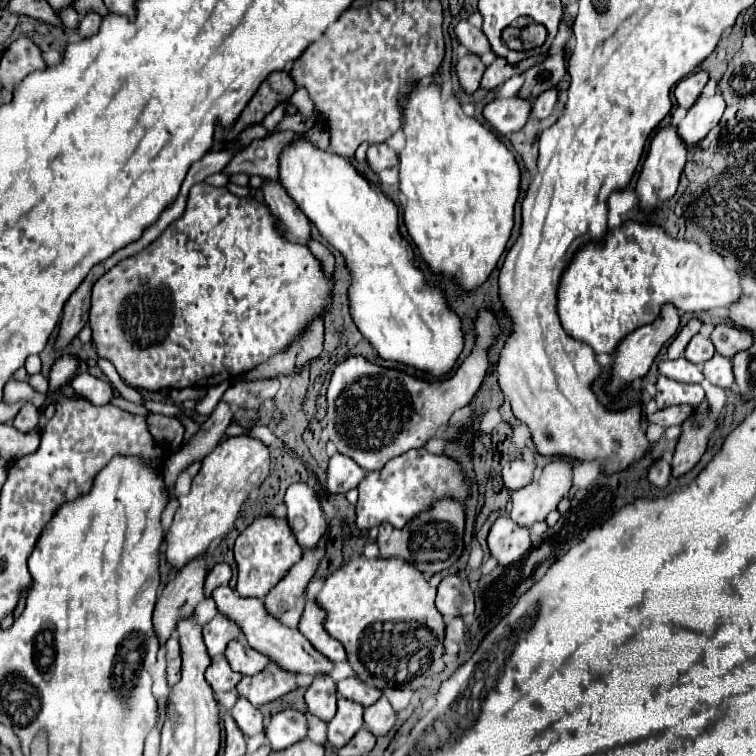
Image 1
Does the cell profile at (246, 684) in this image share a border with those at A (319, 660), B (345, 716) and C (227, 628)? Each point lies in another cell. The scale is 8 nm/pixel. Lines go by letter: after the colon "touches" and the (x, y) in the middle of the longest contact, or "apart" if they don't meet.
A: touches (283, 668)
B: apart
C: apart

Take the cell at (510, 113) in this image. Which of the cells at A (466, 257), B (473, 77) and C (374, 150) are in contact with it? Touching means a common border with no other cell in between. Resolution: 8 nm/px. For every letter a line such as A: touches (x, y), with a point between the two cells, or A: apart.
A: touches (493, 130)
B: apart
C: apart

